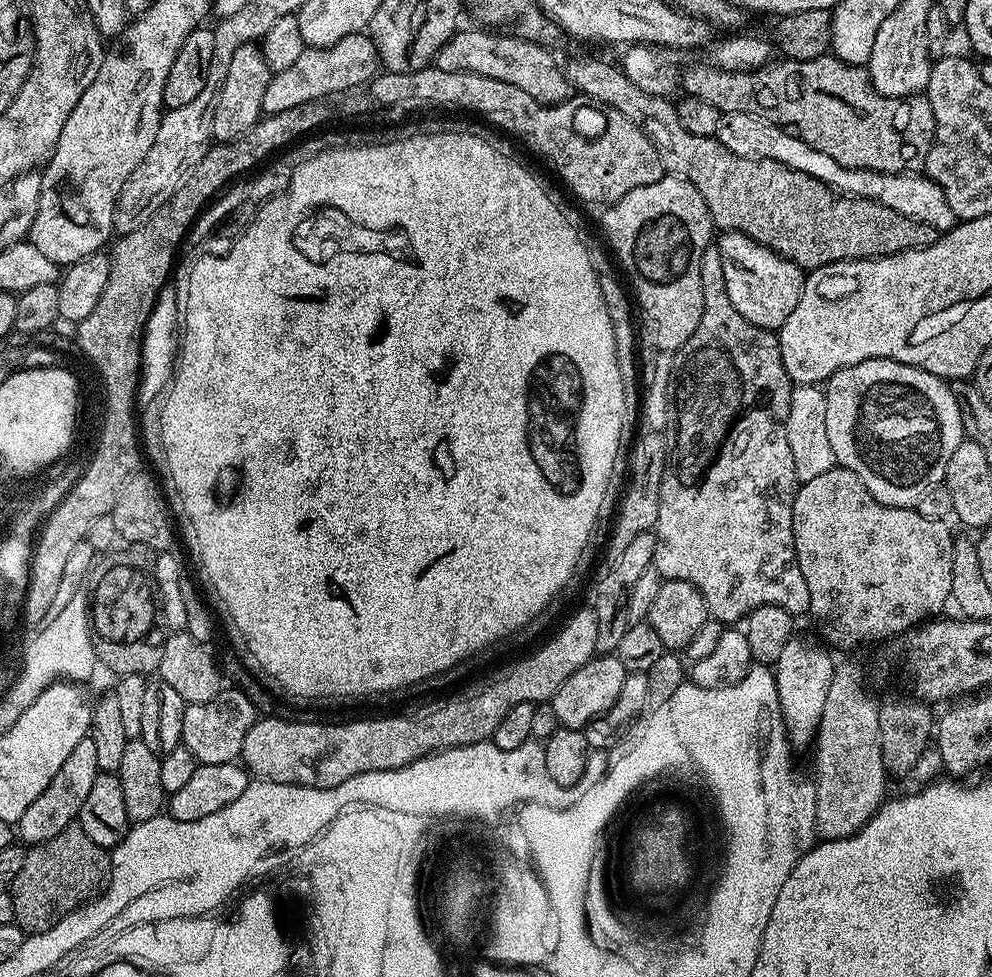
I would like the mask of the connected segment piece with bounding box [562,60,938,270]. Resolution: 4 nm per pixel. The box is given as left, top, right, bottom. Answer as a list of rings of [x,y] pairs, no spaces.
[[[572,60],[568,65],[563,65],[562,71],[579,95],[581,92],[582,95],[597,100],[604,104],[605,109],[618,110],[618,114],[640,125],[641,130],[650,138],[654,150],[658,150],[658,158],[662,158],[665,173],[689,180],[699,190],[713,225],[721,233],[740,232],[756,244],[778,253],[805,270],[843,260],[872,260],[875,256],[893,256],[906,250],[925,248],[936,241],[938,233],[934,226],[926,226],[926,222],[906,218],[906,214],[898,214],[898,210],[890,210],[890,206],[882,206],[877,200],[845,196],[835,192],[833,188],[827,188],[825,184],[818,182],[818,178],[810,178],[810,174],[802,174],[782,162],[739,156],[726,150],[715,135],[702,137],[690,133],[679,121],[676,105],[671,99],[655,96],[634,86],[634,82],[630,82],[630,78],[626,78],[623,69],[617,65],[615,68],[604,60]]]

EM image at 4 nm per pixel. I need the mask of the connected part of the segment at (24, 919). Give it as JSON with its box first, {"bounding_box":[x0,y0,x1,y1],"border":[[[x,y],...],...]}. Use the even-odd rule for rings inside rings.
{"bounding_box":[10,822,112,934],"border":[[[74,822],[62,830],[62,834],[54,834],[54,838],[31,845],[25,851],[22,870],[18,870],[18,878],[14,878],[10,885],[15,923],[28,934],[47,933],[55,929],[69,912],[95,900],[107,888],[110,877],[112,858],[109,849],[98,846],[98,842]]]}

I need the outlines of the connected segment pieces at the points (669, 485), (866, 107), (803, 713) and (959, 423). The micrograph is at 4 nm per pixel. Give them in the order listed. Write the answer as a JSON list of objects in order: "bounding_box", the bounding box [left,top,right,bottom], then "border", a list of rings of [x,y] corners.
[{"bounding_box":[654,246,810,626],"border":[[[710,246],[702,254],[700,267],[702,278],[702,322],[698,322],[698,330],[690,334],[690,342],[686,342],[672,356],[672,377],[668,379],[668,426],[663,429],[664,441],[668,443],[668,465],[662,474],[662,494],[656,519],[656,559],[654,567],[664,580],[681,580],[690,582],[702,594],[708,607],[711,619],[720,621],[721,625],[732,626],[743,621],[758,606],[773,604],[782,606],[793,617],[807,613],[810,609],[810,589],[806,587],[806,578],[802,578],[802,570],[798,566],[796,547],[794,546],[794,530],[792,529],[792,507],[796,497],[798,481],[794,470],[794,454],[790,454],[790,442],[786,438],[786,418],[790,414],[790,398],[794,387],[791,378],[782,366],[780,342],[775,331],[759,328],[750,323],[730,302],[730,294],[726,294],[726,274],[722,274],[722,254],[719,247]]]},{"bounding_box":[682,54,936,174],"border":[[[829,54],[819,56],[813,60],[790,60],[787,58],[777,59],[775,62],[769,62],[763,68],[754,68],[742,72],[727,72],[725,68],[717,68],[709,63],[696,64],[693,68],[685,67],[682,72],[682,88],[689,97],[696,97],[712,103],[721,114],[726,112],[745,112],[751,116],[758,116],[762,120],[781,126],[787,126],[794,130],[795,135],[806,141],[810,146],[814,146],[814,150],[818,150],[822,154],[826,154],[830,158],[834,158],[834,162],[838,162],[847,168],[857,168],[858,170],[874,170],[875,172],[885,172],[886,174],[898,174],[899,172],[919,173],[924,167],[926,158],[932,149],[932,140],[936,137],[936,123],[934,122],[934,110],[930,110],[930,102],[927,95],[917,94],[915,96],[883,96],[874,90],[874,86],[868,81],[867,67],[858,64],[847,64],[836,59],[835,56]]]},{"bounding_box":[774,634,834,738],"border":[[[793,634],[774,665],[776,689],[784,711],[784,722],[788,725],[789,735],[794,738],[811,737],[816,732],[820,726],[822,710],[826,706],[826,694],[830,694],[834,659],[827,652],[829,649],[822,643],[821,637],[816,636]]]},{"bounding_box":[824,360,966,508],"border":[[[867,360],[866,362],[858,362],[838,370],[826,381],[826,387],[824,388],[824,397],[826,398],[826,435],[830,438],[830,450],[834,450],[837,465],[842,468],[848,468],[854,474],[858,474],[858,478],[864,483],[868,493],[878,502],[882,502],[886,506],[898,506],[899,508],[914,506],[918,502],[918,498],[922,498],[925,490],[930,490],[930,486],[943,481],[950,457],[954,455],[954,450],[958,450],[960,443],[966,439],[961,401],[948,388],[951,387],[941,380],[939,376],[930,374],[921,368],[915,368],[909,364],[894,362],[893,360]]]}]

